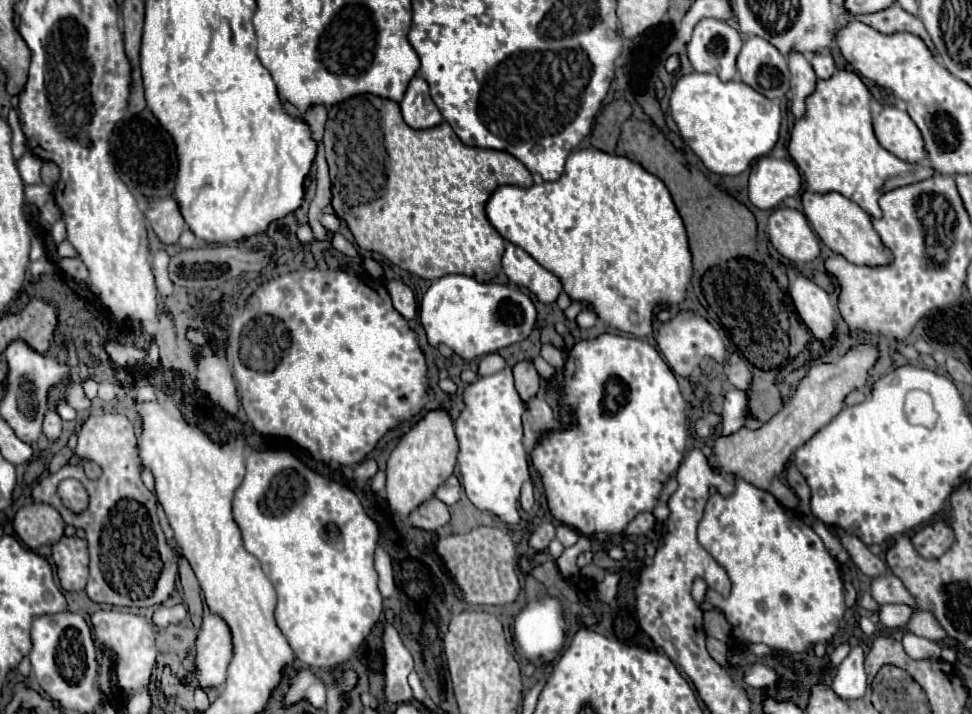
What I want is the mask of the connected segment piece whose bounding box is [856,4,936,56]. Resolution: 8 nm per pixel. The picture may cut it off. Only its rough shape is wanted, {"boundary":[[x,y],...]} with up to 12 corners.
{"boundary":[[898,4],[856,14],[856,20],[882,34],[910,32],[922,38],[930,52],[932,40],[916,16]]}

